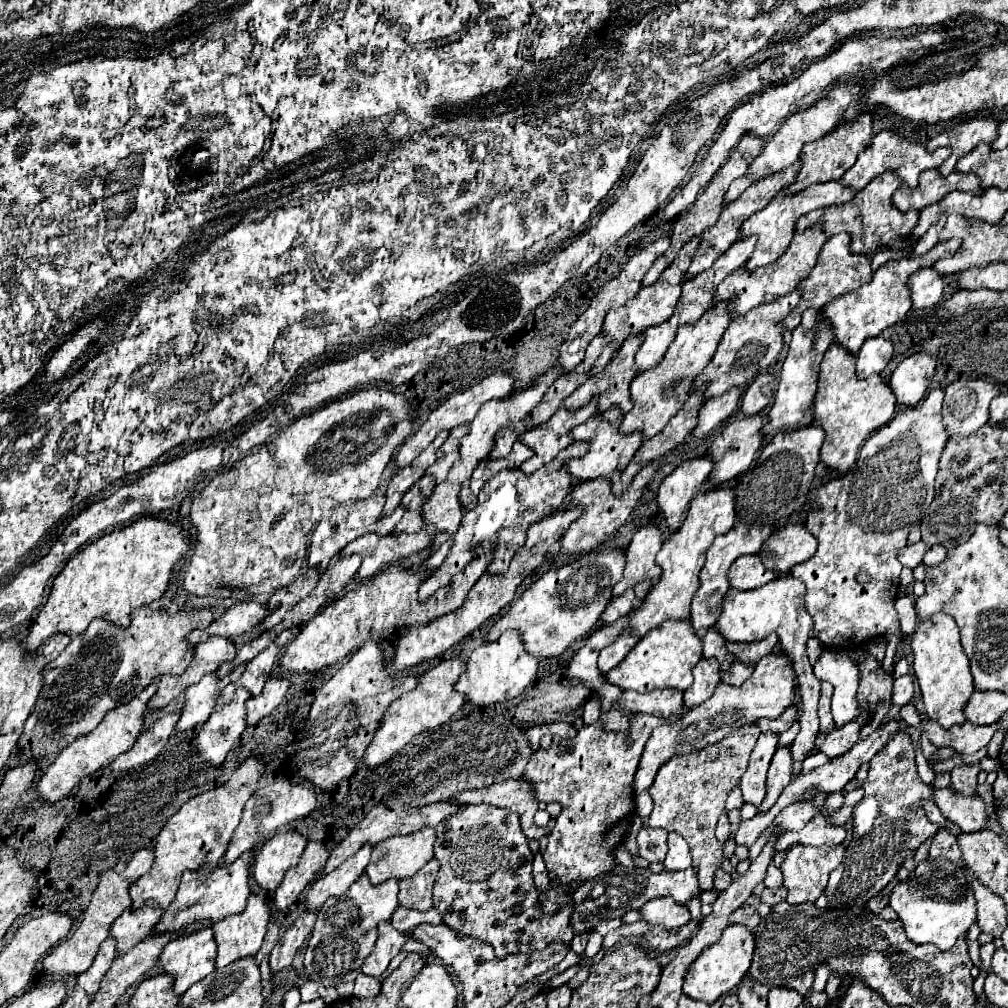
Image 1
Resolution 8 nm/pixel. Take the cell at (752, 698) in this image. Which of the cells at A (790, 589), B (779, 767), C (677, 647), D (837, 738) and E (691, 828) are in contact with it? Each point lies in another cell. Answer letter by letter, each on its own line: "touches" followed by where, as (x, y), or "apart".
A: touches (793, 668)
B: apart
C: apart
D: apart
E: touches (695, 751)

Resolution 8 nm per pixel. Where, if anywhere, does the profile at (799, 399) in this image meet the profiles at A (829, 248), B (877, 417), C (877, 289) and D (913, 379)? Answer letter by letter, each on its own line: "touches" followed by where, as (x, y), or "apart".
A: touches (800, 319)
B: touches (818, 374)
C: touches (816, 321)
D: apart

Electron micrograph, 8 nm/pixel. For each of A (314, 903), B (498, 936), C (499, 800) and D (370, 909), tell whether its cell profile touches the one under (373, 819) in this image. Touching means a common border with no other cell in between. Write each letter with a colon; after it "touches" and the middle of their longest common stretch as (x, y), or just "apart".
A: touches (348, 857)
B: touches (450, 815)
C: touches (460, 802)
D: apart

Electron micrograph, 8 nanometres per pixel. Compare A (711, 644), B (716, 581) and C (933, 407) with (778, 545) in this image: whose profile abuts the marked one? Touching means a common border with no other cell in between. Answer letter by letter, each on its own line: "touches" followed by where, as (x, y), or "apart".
A: apart
B: touches (765, 540)
C: touches (815, 550)

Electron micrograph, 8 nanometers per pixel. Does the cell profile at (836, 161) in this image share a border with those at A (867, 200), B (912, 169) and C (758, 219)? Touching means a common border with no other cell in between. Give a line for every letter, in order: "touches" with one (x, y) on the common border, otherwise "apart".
A: apart
B: touches (856, 157)
C: touches (807, 186)

